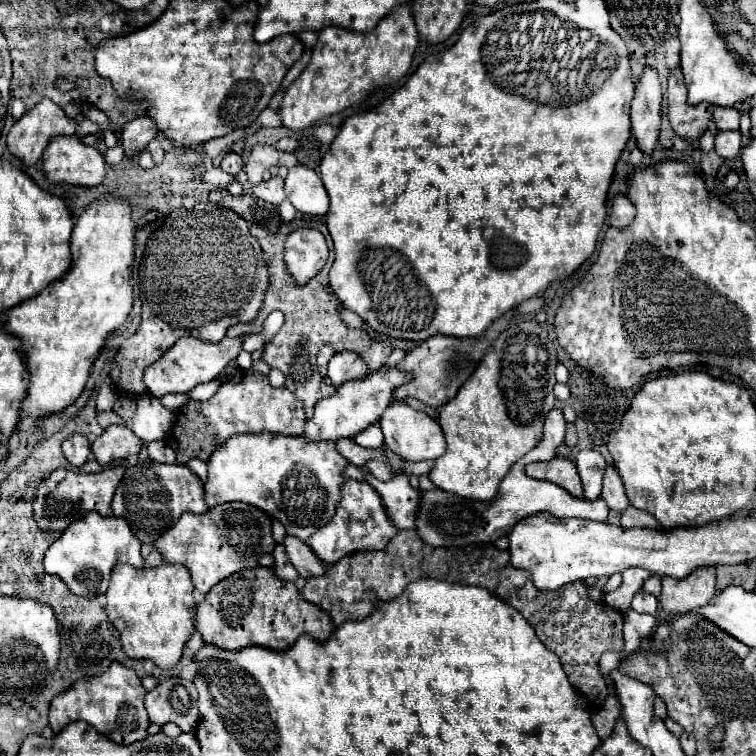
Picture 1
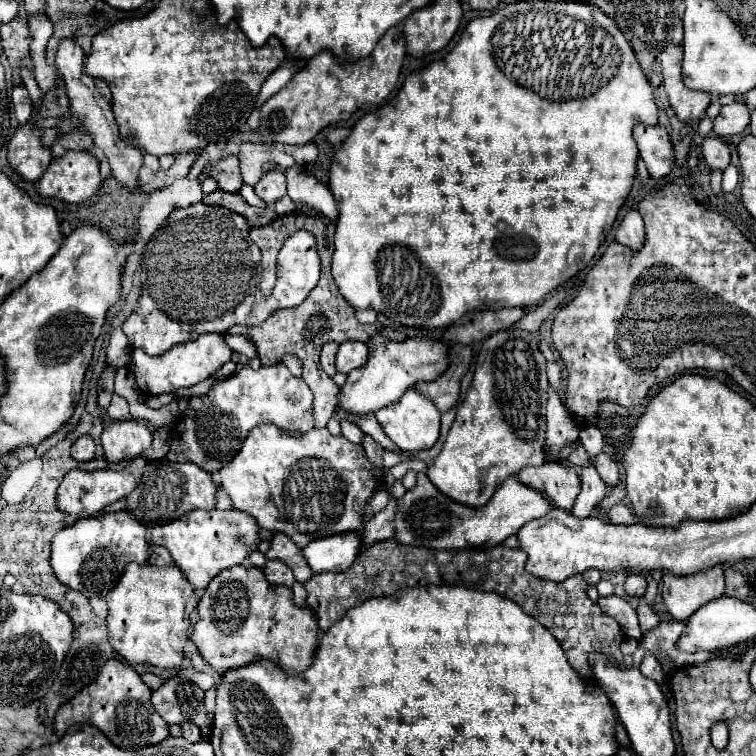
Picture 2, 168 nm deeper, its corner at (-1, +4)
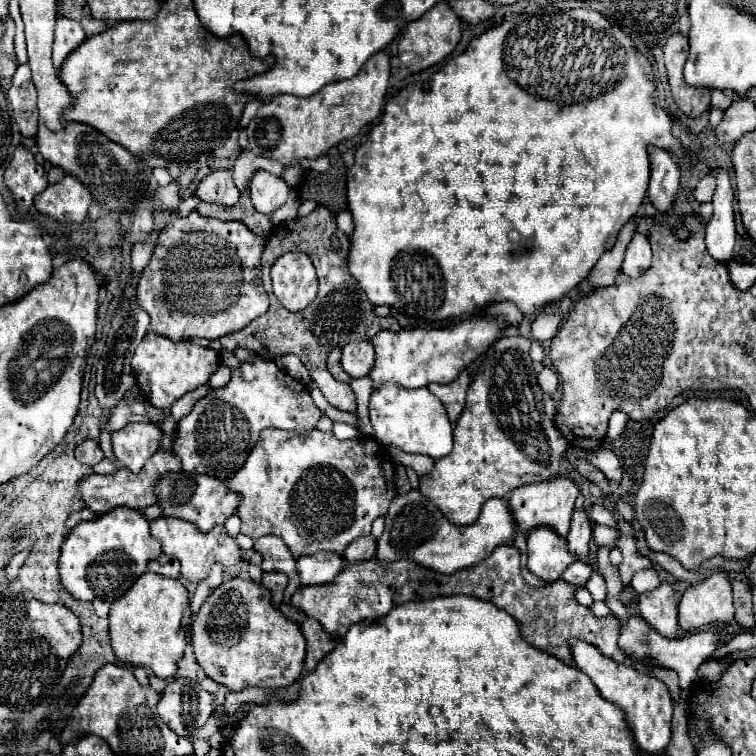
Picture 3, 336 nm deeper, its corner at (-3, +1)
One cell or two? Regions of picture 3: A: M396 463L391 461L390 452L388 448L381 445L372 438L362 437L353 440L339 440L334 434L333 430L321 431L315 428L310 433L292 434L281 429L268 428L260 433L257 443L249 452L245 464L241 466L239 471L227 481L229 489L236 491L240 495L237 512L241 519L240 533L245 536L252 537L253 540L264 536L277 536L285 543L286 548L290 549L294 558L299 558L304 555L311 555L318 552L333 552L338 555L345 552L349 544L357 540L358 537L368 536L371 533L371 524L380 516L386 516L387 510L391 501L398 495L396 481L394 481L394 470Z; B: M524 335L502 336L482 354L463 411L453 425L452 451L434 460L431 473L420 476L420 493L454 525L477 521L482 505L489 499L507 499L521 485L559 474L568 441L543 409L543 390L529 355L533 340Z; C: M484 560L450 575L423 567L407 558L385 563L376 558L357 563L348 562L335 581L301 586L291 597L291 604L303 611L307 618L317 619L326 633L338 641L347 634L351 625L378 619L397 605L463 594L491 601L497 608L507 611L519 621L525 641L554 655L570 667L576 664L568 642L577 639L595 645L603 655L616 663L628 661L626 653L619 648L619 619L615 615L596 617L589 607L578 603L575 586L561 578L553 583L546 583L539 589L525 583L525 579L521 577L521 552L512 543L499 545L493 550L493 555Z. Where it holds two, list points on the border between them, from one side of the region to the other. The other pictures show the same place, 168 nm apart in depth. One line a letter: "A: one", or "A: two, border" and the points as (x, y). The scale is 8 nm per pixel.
A: one
B: one
C: one

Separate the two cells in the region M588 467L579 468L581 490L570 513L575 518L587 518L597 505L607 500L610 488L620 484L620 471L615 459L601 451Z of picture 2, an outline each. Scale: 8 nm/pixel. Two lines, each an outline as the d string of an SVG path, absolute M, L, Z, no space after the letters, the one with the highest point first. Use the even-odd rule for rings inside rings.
M601 451L598 456L592 458L591 462L597 469L597 472L599 472L599 475L601 475L605 485L608 485L609 488L614 488L620 484L619 467L610 454Z
M592 463L588 467L579 468L579 473L581 490L570 513L575 518L582 519L591 515L597 505L603 504L601 498L604 498L604 501L607 500L610 488L605 485L601 475Z

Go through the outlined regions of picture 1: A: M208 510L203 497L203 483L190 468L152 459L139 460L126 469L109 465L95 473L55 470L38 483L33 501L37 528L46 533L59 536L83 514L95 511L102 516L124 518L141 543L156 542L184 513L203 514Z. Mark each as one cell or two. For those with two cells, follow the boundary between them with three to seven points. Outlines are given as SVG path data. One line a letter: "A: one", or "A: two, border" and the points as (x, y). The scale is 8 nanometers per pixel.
A: two, border (125, 469), (115, 487), (110, 502), (111, 514)

